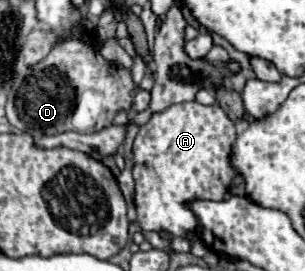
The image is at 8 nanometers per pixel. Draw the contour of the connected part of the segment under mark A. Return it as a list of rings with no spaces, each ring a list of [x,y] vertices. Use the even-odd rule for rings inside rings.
[[[196,100],[172,104],[140,126],[132,146],[134,206],[142,230],[184,236],[198,226],[190,202],[222,200],[234,178],[230,152],[236,140],[234,122],[218,104],[202,106]]]

